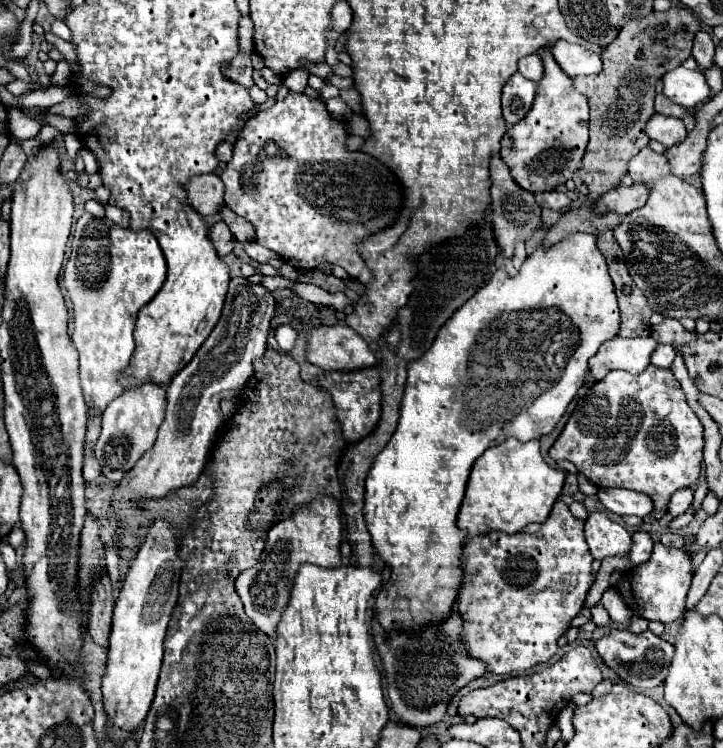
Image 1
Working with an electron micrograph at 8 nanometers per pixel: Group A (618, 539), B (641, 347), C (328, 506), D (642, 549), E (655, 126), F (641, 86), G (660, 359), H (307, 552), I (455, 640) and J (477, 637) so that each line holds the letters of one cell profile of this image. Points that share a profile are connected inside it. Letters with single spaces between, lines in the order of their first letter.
A
B
C H
D
E
F
G
I
J

